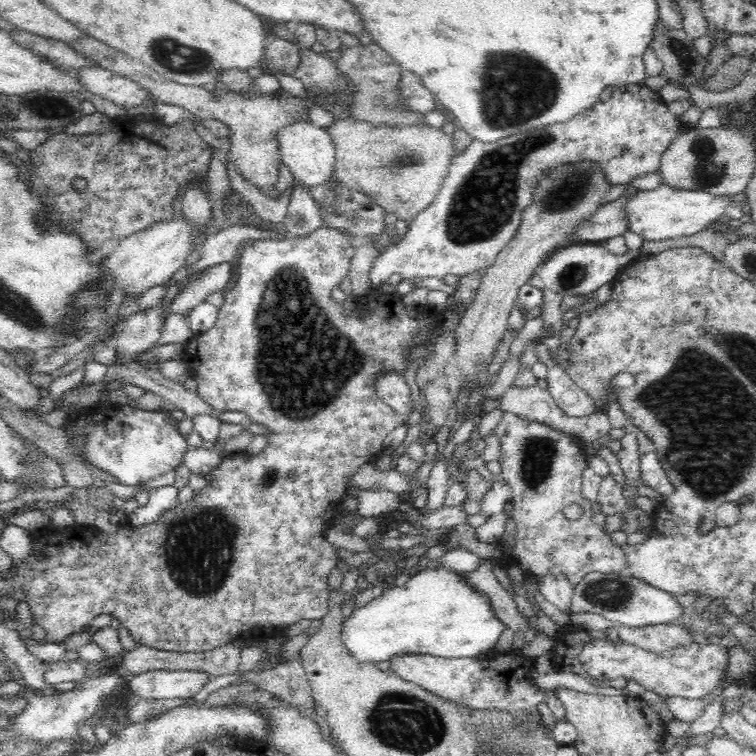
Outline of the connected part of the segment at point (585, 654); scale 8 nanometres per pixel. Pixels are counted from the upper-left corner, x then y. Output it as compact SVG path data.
M601 638L593 639L584 646L579 654L579 662L581 669L585 671L594 680L609 682L621 678L627 680L636 680L638 684L644 686L646 690L656 692L661 697L667 696L681 696L692 700L704 698L707 694L716 693L720 682L728 673L728 658L729 649L724 645L718 644L702 644L699 646L697 643L690 644L690 646L678 646L676 650L668 650L668 652L652 652L645 649L633 646L632 644L618 641L606 641Z

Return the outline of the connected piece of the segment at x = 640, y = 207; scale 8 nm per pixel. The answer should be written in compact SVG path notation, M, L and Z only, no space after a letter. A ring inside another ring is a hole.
M662 185L652 191L638 191L636 196L630 197L625 202L623 210L625 210L625 216L629 222L629 231L638 234L644 241L669 240L670 238L690 236L712 226L712 222L717 222L722 215L733 219L739 219L744 215L738 202L732 201L732 197L718 197L705 191L678 190L674 187L668 187L668 185Z

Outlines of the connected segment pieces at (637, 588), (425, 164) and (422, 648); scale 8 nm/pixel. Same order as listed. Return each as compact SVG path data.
M628 568L617 573L592 572L584 576L582 582L576 586L570 612L599 614L608 623L628 627L656 626L656 624L674 624L680 616L684 616L687 602L672 596L658 588L650 586L642 580L634 578Z
M348 117L336 120L326 130L336 149L333 179L366 194L386 213L394 212L404 221L413 219L438 196L457 155L447 128L420 124L375 126Z
M440 565L439 567L434 567L433 569L420 570L414 576L411 576L410 580L402 586L397 586L394 589L389 589L384 591L383 594L374 598L370 603L368 603L363 608L354 611L351 616L344 622L342 626L342 641L348 651L353 655L353 658L357 662L362 662L363 664L380 664L380 662L390 662L392 658L400 658L400 656L414 656L416 654L430 655L430 656L440 656L441 658L473 658L479 657L482 653L493 649L496 644L498 644L498 638L502 636L502 632L506 630L507 626L502 624L499 618L496 617L495 609L493 608L491 601L488 596L485 596L482 592L475 590L468 582L466 582L466 577L464 573L459 573L458 571L453 571L448 567Z

